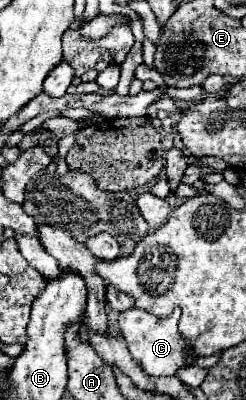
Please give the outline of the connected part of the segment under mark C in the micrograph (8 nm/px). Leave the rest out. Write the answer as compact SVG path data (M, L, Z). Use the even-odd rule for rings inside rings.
M132 307L128 311L120 313L118 325L122 331L122 337L128 343L128 349L132 353L132 357L136 361L140 361L142 369L152 375L152 377L160 377L160 375L176 375L178 369L182 369L188 363L188 357L198 357L194 353L194 347L188 343L188 339L184 339L178 331L178 319L180 319L180 309L174 309L170 315L166 317L154 317L148 315L146 311Z

